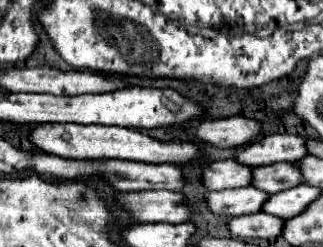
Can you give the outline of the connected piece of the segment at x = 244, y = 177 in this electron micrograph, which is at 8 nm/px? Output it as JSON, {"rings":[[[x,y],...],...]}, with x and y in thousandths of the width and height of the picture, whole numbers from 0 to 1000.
{"rings":[[[731,644],[663,652],[632,684],[625,733],[656,773],[768,757],[768,749],[780,749],[780,692],[786,692],[786,676],[749,668]]]}

